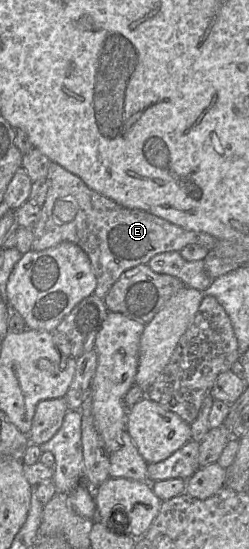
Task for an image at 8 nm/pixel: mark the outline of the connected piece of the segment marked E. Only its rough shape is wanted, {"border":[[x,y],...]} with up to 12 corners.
{"border":[[51,162],[33,251],[71,242],[104,299],[155,255],[216,238],[124,207]]}

